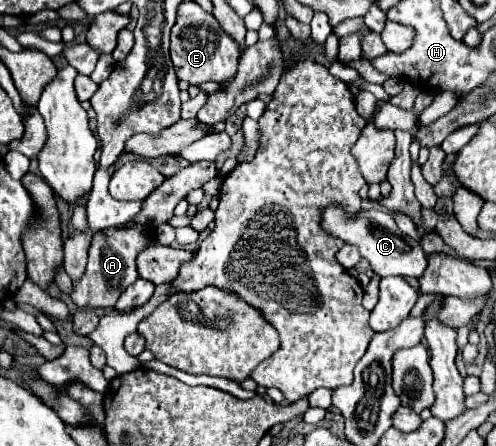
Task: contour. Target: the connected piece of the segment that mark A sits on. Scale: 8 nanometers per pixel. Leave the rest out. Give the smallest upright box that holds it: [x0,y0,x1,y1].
[72,225,156,309]

